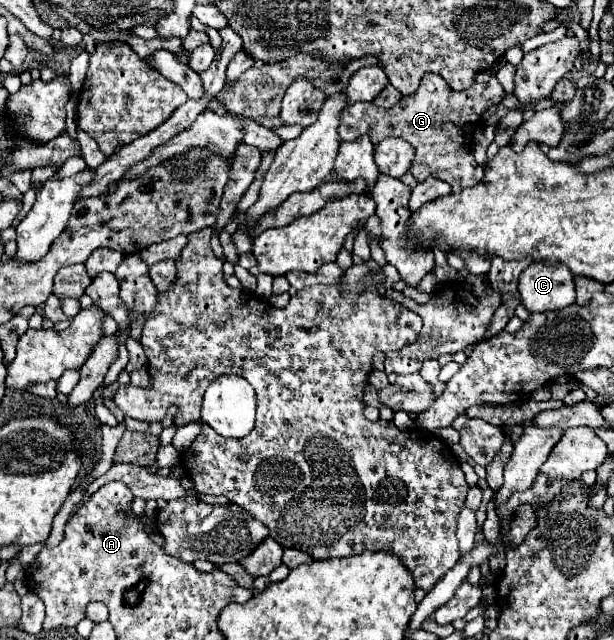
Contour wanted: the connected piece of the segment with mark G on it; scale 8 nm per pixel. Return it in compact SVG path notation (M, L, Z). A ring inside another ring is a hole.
M426 73L414 95L402 97L388 109L374 103L356 103L352 107L346 107L344 115L340 115L340 139L352 141L362 133L368 135L376 145L387 137L402 137L416 151L410 167L410 173L416 181L436 177L450 183L452 193L460 193L462 189L480 183L484 177L484 169L474 161L470 149L472 133L474 127L478 127L482 121L482 113L492 105L502 103L502 97L504 89L494 75L484 85L474 81L472 87L454 91L440 75Z

